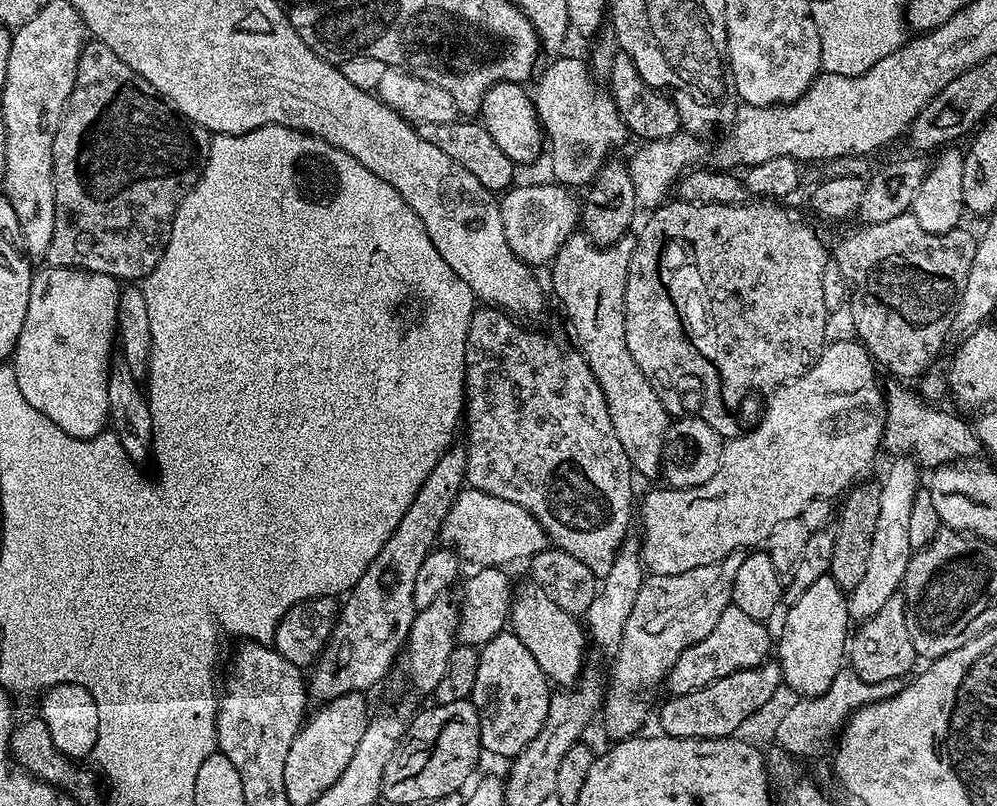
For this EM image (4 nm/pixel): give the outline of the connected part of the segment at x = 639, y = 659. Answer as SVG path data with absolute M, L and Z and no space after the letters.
M743 551L731 552L716 564L698 566L698 570L686 570L686 574L649 575L645 579L642 590L638 590L638 598L634 601L634 610L630 610L630 618L626 618L626 630L622 634L620 647L614 652L616 661L612 664L612 681L607 681L606 684L602 720L604 716L604 732L609 736L609 741L631 740L641 731L640 727L648 720L648 704L644 701L643 692L650 691L655 684L663 685L682 650L702 642L702 638L706 638L706 634L718 626L722 610L731 605L734 574L738 574L738 566L742 566L744 557Z

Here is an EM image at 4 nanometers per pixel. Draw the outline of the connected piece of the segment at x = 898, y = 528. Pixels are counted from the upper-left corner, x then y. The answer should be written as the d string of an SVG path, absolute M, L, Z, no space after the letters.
M912 458L893 460L896 461L889 466L888 477L880 484L878 526L874 526L874 542L870 546L866 574L862 574L862 582L858 582L858 586L854 586L848 596L848 614L853 621L866 622L874 614L878 614L878 610L882 610L882 606L886 606L892 596L901 591L906 566L912 560L914 550L910 546L909 537L910 509L914 506L914 494L922 487L921 469Z

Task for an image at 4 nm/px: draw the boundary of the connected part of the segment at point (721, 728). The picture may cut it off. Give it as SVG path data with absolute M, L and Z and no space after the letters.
M765 662L757 668L747 668L729 676L718 678L702 690L694 690L681 696L669 695L660 708L659 731L676 740L717 740L732 736L750 714L770 701L772 695L782 687L780 665Z

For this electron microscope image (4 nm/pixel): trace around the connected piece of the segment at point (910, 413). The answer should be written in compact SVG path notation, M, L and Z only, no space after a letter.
M900 382L887 385L886 411L884 414L884 438L883 451L896 452L892 454L908 454L913 457L925 469L939 468L941 464L956 464L968 462L971 456L981 455L980 439L971 427L964 425L960 416L952 412L939 412L936 406L925 402L911 387Z

